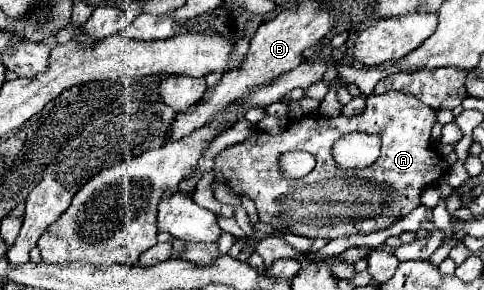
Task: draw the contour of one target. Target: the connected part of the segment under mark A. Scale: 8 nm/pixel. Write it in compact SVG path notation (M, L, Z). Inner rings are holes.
M389 91L385 95L369 95L367 109L361 115L353 117L319 117L309 115L299 121L289 123L289 127L281 135L269 135L261 131L253 131L253 137L222 150L214 159L213 169L217 172L213 182L226 185L238 197L249 195L257 207L257 215L261 223L271 225L279 235L293 233L307 239L337 239L351 235L367 235L391 227L405 215L409 215L417 205L421 205L421 193L427 185L443 176L443 169L448 169L446 159L431 149L431 130L436 123L436 111L427 107L417 99L411 99L405 93ZM363 131L381 137L381 155L379 159L365 169L341 169L333 159L333 145L339 137ZM287 151L309 151L315 155L315 169L301 179L285 179L279 167L279 157Z

